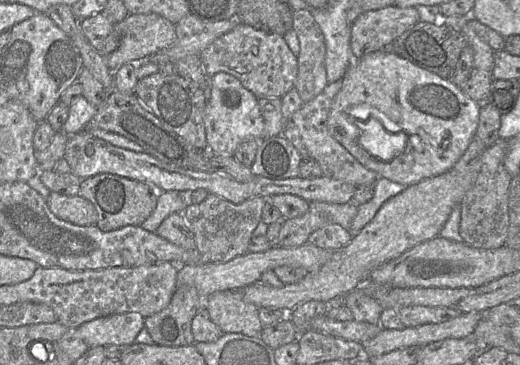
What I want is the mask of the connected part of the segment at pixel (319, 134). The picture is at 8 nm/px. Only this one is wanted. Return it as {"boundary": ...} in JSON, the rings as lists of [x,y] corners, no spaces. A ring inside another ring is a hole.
{"boundary":[[[342,80],[329,83],[324,90],[310,102],[304,103],[286,121],[282,135],[301,153],[315,159],[321,166],[323,175],[350,183],[356,187],[374,186],[379,176],[358,162],[334,137],[328,128],[328,117],[333,101],[342,87]]]}

